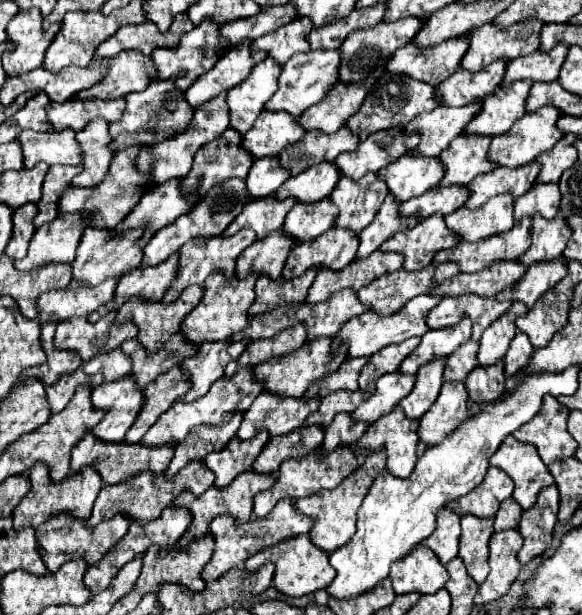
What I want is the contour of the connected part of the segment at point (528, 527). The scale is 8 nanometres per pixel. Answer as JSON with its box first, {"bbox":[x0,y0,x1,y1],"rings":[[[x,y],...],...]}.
{"bbox":[519,485,559,563],"rings":[[[555,485],[545,487],[537,495],[537,503],[523,511],[521,515],[521,535],[525,539],[521,551],[519,551],[519,561],[529,563],[533,557],[541,555],[553,539],[553,527],[557,523],[557,507],[559,507],[559,491]]]}

